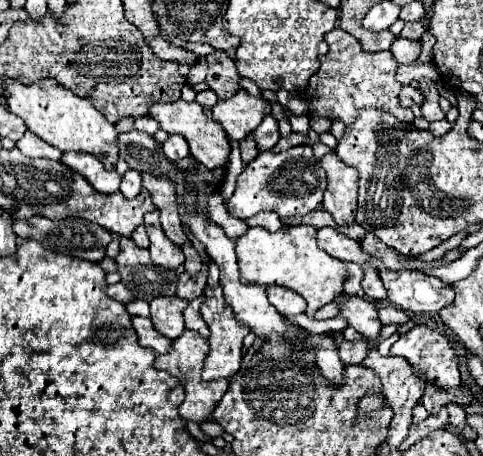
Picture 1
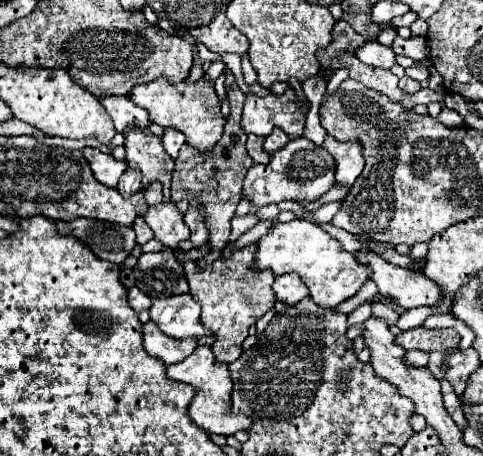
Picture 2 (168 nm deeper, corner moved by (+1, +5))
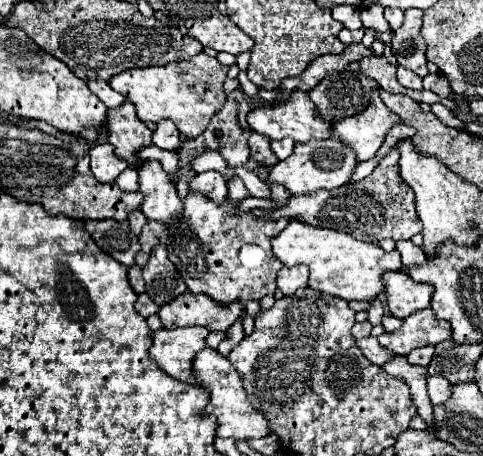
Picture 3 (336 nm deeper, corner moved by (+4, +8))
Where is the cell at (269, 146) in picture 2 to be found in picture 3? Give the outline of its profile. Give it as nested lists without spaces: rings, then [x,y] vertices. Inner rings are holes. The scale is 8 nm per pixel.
[[[283,138],[283,140],[275,140],[275,142],[271,142],[271,148],[273,148],[273,152],[277,154],[279,160],[285,160],[285,158],[289,158],[289,156],[293,154],[295,142],[293,142],[291,138]]]

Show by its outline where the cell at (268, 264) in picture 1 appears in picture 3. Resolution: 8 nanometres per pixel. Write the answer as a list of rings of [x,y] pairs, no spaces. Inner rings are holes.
[[[291,220],[289,226],[273,240],[273,252],[285,266],[305,264],[311,270],[309,286],[321,294],[337,296],[343,300],[375,300],[385,292],[383,274],[401,272],[401,254],[397,250],[385,252],[375,244],[355,240],[351,234],[315,228],[303,222]]]

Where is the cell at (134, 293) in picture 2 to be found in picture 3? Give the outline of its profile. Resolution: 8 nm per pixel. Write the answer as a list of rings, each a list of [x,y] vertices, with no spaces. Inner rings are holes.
[[[139,294],[137,304],[135,304],[135,310],[137,310],[139,314],[143,314],[145,318],[149,318],[149,316],[153,316],[153,314],[159,312],[159,306],[157,306],[147,294]]]

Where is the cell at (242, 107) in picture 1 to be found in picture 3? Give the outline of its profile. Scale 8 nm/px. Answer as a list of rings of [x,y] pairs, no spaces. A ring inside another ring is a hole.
[[[293,92],[291,100],[279,104],[279,106],[263,106],[263,108],[253,108],[247,116],[247,122],[253,132],[259,132],[271,140],[281,140],[285,136],[291,136],[295,142],[307,142],[311,138],[329,138],[333,130],[333,122],[325,122],[315,104],[311,102],[307,92]]]

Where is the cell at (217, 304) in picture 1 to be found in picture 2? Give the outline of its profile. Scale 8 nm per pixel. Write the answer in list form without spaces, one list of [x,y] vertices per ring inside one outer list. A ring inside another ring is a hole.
[[[254,243],[238,249],[228,259],[218,259],[212,265],[198,265],[186,261],[184,271],[190,285],[190,295],[202,305],[202,325],[216,337],[212,351],[218,363],[232,363],[242,353],[242,341],[248,337],[248,329],[274,307],[276,299],[272,293],[272,271],[250,271],[250,259],[254,259]]]

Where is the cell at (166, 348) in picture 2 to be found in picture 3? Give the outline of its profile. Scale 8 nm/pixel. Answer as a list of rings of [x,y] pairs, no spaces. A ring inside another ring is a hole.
[[[185,326],[173,330],[163,328],[153,334],[149,352],[169,376],[185,384],[201,386],[193,374],[193,360],[197,352],[207,346],[207,334],[209,330],[203,326]]]

